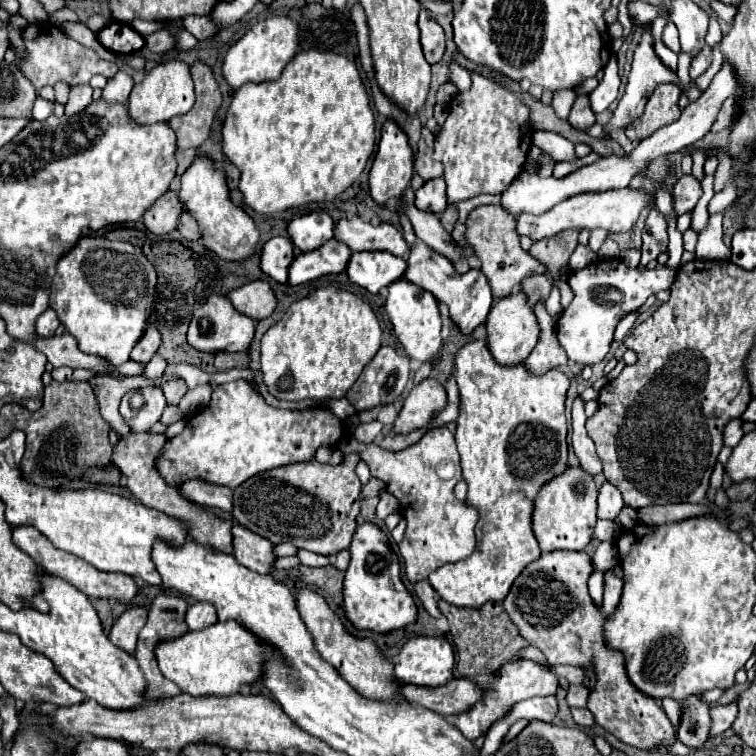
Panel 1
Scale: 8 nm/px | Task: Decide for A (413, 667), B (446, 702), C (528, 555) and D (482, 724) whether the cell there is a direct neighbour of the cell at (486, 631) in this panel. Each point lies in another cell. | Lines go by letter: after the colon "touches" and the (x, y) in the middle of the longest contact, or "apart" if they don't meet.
A: touches (455, 653)
B: touches (467, 677)
C: touches (468, 606)
D: touches (507, 662)

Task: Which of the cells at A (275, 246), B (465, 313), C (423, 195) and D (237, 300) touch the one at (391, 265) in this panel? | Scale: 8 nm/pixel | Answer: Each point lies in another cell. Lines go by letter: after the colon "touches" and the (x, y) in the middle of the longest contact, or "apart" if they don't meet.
A: apart
B: touches (405, 266)
C: apart
D: apart

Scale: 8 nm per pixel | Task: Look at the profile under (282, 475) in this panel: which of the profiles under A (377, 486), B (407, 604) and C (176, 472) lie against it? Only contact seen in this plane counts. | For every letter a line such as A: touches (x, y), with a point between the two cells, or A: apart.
A: touches (360, 491)
B: touches (353, 535)
C: touches (273, 468)

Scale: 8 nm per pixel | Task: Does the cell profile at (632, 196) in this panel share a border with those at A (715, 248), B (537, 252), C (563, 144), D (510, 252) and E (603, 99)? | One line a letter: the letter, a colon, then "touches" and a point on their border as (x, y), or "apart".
A: apart
B: touches (556, 234)
C: apart
D: touches (516, 228)
E: apart

